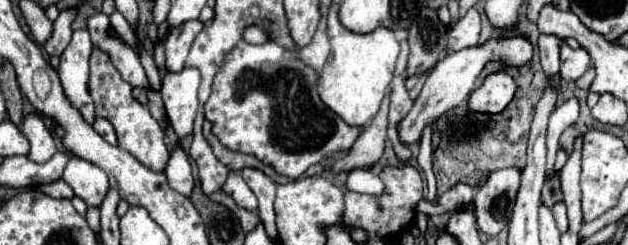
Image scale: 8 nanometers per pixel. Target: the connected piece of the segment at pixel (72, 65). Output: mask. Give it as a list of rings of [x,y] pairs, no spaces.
[[[85,30],[85,44],[69,44],[59,58],[59,68],[57,68],[67,98],[71,100],[71,104],[75,104],[75,108],[79,108],[79,112],[87,122],[95,120],[95,108],[87,88],[91,52],[93,52],[93,42],[89,38],[89,32]]]

